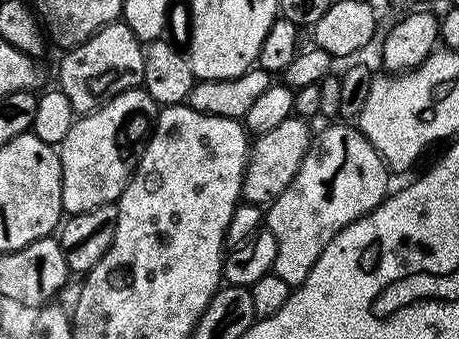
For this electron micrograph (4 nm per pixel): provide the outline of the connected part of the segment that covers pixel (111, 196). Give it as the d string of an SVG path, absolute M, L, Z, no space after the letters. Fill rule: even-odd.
M131 81L115 92L106 101L100 102L93 111L80 114L58 144L61 161L61 201L68 216L97 209L106 203L115 203L127 187L133 170L132 160L127 160L127 151L119 140L119 134L130 115L147 115L157 105L143 90L143 84Z

